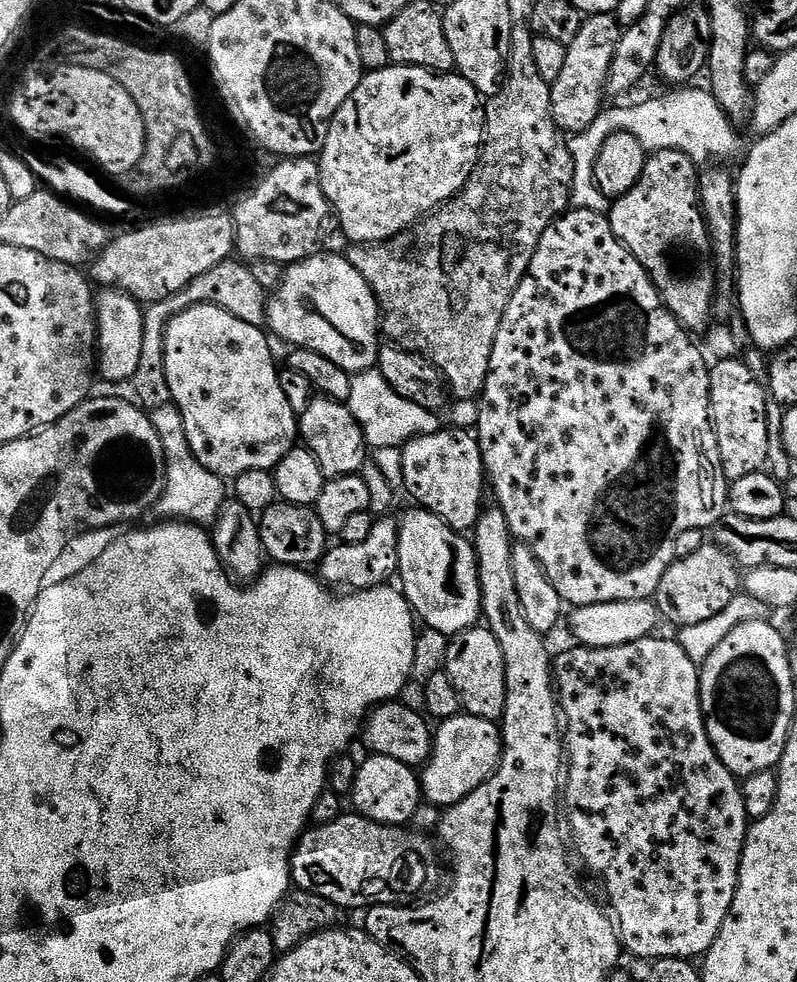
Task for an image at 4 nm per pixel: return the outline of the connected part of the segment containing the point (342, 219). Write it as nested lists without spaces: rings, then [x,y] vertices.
[[[391,66],[392,68],[380,68],[377,72],[369,71],[361,81],[360,89],[356,91],[354,105],[356,104],[356,117],[352,125],[344,132],[340,140],[340,153],[336,156],[336,196],[334,192],[334,212],[338,217],[338,228],[341,233],[352,239],[351,243],[356,246],[371,246],[382,244],[387,241],[395,241],[400,232],[409,231],[413,226],[423,221],[428,210],[437,201],[446,202],[453,200],[460,194],[458,186],[465,182],[472,170],[472,164],[476,160],[476,152],[470,152],[474,146],[482,147],[481,129],[486,124],[484,118],[485,97],[481,95],[480,89],[461,83],[454,74],[441,74],[431,72],[428,68],[413,68],[411,66]]]

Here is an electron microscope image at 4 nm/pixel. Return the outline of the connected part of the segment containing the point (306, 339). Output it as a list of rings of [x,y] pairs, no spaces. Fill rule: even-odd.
[[[321,254],[291,265],[280,288],[281,318],[280,336],[296,348],[311,349],[334,362],[349,374],[371,372],[377,367],[374,349],[378,337],[364,322],[358,300],[370,298],[374,288],[370,282],[362,282],[365,273],[348,261],[347,255]],[[358,286],[365,286],[358,288]]]

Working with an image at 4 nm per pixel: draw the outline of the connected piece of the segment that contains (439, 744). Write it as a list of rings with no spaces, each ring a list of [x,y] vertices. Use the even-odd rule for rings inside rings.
[[[461,714],[443,721],[434,736],[434,751],[422,772],[423,795],[437,806],[458,804],[488,783],[501,767],[504,740],[495,720]]]

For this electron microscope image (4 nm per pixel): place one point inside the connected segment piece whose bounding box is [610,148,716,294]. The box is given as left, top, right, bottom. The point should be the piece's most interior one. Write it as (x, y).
(665, 206)

